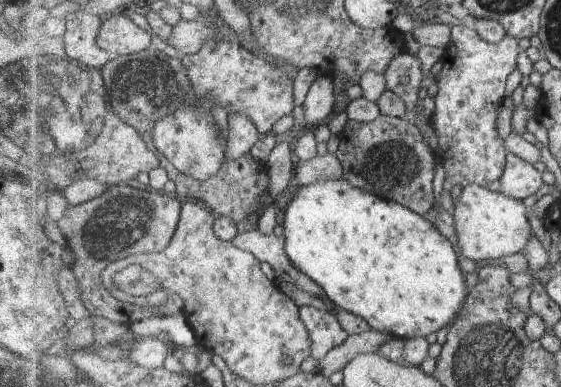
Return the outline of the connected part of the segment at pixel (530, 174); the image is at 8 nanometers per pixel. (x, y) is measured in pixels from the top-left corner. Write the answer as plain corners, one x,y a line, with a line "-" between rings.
508,152
508,165
499,180
501,192
515,199
527,199
543,187
541,166
525,161
521,156

